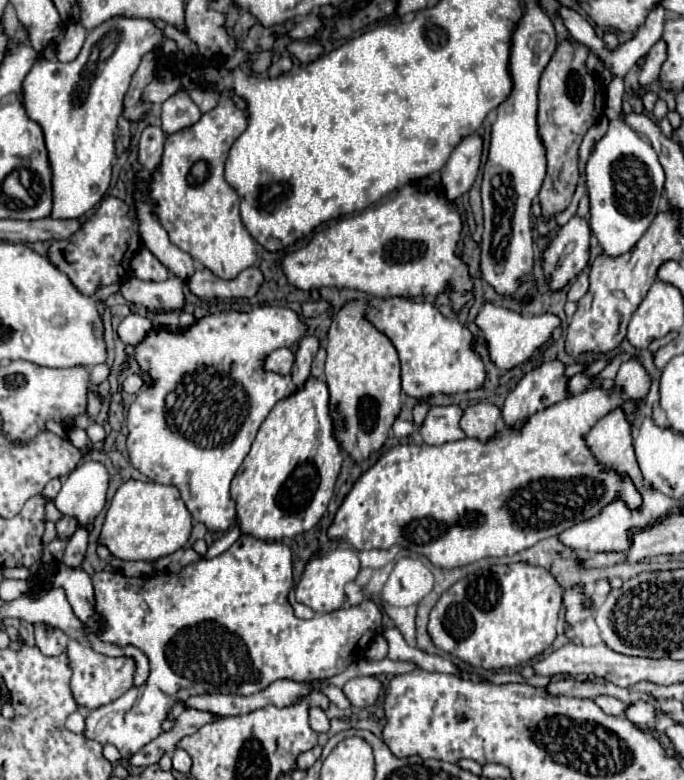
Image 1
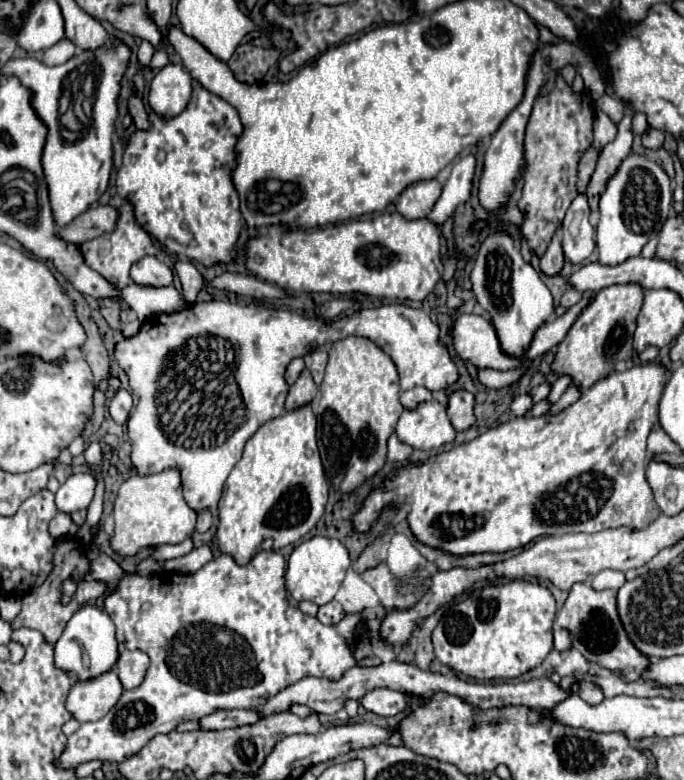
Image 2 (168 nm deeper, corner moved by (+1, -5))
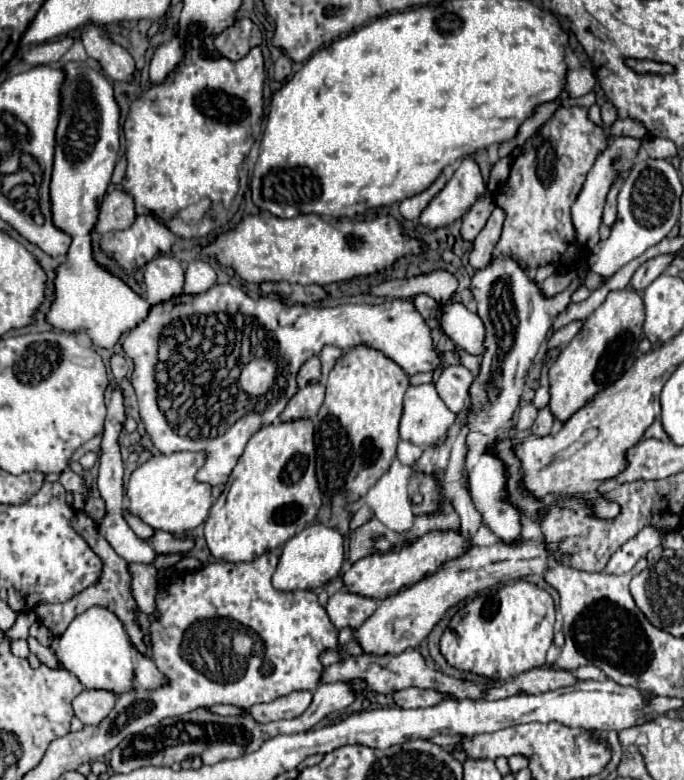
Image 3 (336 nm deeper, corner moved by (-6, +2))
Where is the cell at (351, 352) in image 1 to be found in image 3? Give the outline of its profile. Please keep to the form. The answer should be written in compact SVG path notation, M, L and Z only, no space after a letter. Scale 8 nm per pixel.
M355 346L351 350L345 350L345 354L337 360L327 376L325 388L325 402L313 420L315 474L323 500L329 502L333 508L343 508L363 498L395 460L395 450L399 442L399 420L403 412L403 394L409 388L409 376L381 352L367 346Z

